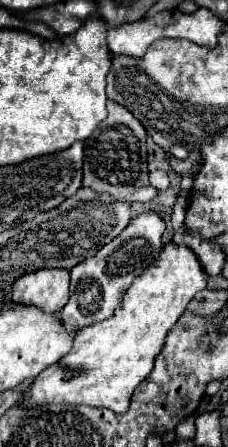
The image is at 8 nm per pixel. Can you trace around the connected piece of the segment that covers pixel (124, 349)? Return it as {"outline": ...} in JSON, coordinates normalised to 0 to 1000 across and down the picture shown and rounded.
{"outline":[[[724,544],[715,566],[697,570],[697,584],[662,602],[645,602],[645,611],[627,611],[627,620],[601,620],[583,629],[575,647],[557,647],[522,700],[504,700],[469,718],[355,736],[329,749],[320,781],[285,799],[268,799],[259,812],[197,826],[101,875],[101,888],[83,897],[101,906],[136,906],[136,911],[215,906],[215,902],[303,902],[303,906],[320,902],[320,906],[390,906],[390,911],[425,911],[425,915],[487,915],[513,928],[557,924],[575,884],[601,870],[601,861],[662,834],[671,808],[697,794],[697,785],[715,781],[732,740],[776,723],[776,714],[803,705],[820,678],[855,664],[855,655],[890,651],[899,638],[908,638],[908,620],[882,602],[873,584],[855,584],[855,566],[838,566],[838,557],[820,557],[820,553],[776,553],[776,548]]]}

